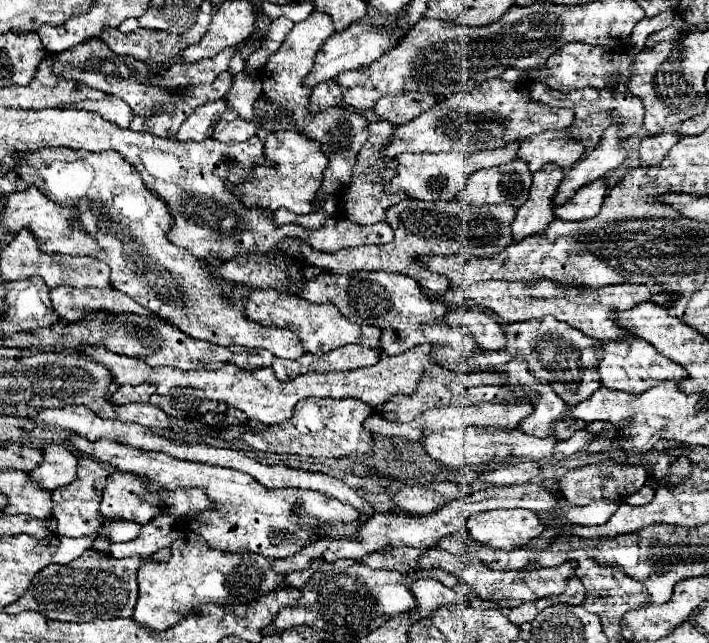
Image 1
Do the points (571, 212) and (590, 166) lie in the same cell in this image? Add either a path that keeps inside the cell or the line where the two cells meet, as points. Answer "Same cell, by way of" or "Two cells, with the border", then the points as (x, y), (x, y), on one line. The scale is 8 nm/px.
Two cells, with the border (553, 207), (563, 206), (582, 186), (598, 178), (606, 177)

